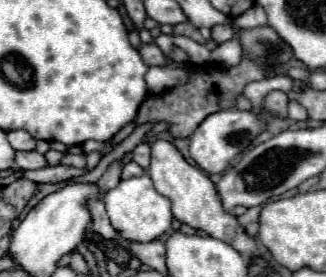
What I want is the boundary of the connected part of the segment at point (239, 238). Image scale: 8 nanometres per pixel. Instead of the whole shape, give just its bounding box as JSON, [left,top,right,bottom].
[146,139,260,257]

